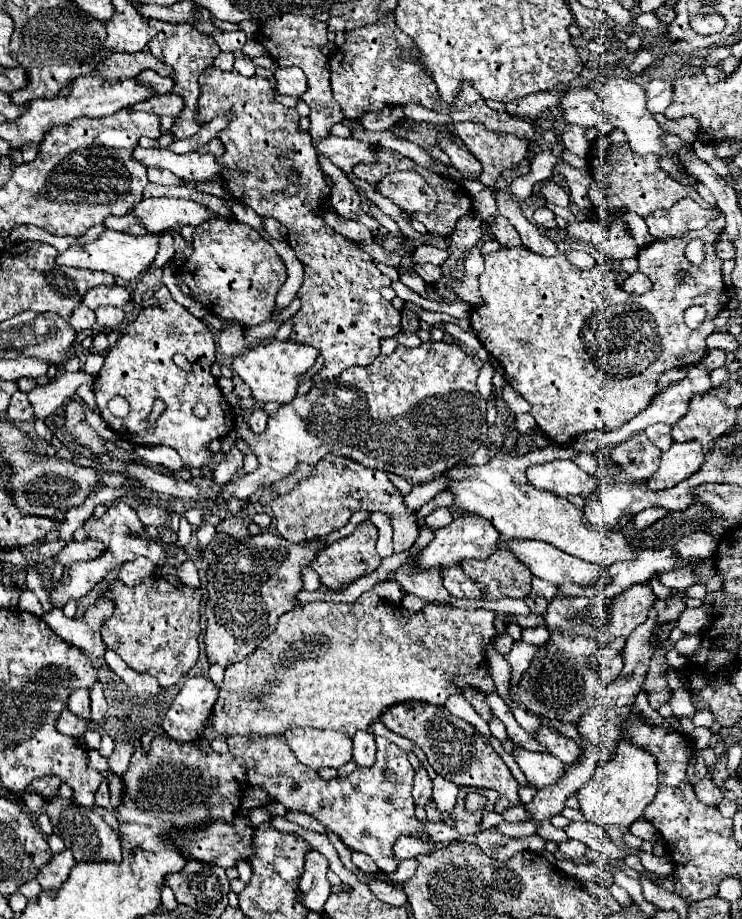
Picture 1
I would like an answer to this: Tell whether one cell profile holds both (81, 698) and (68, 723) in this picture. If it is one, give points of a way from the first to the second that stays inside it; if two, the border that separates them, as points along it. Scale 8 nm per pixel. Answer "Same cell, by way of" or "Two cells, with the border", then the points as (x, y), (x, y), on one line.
Two cells, with the border (65, 706), (75, 716), (78, 716), (78, 719), (83, 719), (87, 722), (90, 722)

